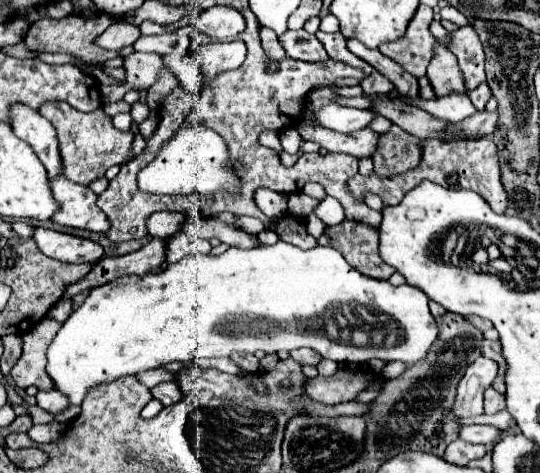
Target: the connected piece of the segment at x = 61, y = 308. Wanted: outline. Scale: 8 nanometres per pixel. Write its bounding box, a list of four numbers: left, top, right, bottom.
[49,300,73,324]

